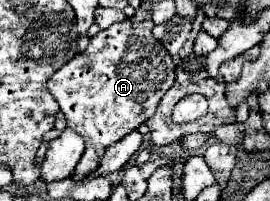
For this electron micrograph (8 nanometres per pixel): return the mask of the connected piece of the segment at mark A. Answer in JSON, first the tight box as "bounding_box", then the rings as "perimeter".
{"bounding_box":[48,19,174,179],"perimeter":[[[152,19],[144,23],[114,23],[92,37],[82,55],[76,55],[50,77],[48,89],[66,115],[68,129],[82,135],[86,141],[86,151],[72,179],[88,175],[112,143],[146,123],[156,113],[158,101],[174,85],[172,57],[162,43],[152,37],[152,27]]]}

